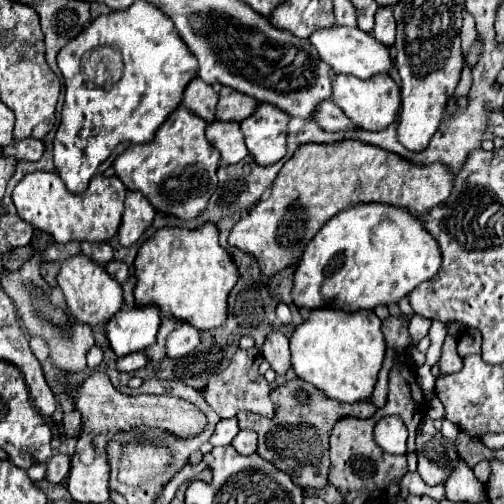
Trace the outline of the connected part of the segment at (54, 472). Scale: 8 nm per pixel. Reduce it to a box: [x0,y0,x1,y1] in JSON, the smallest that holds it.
[46,454,70,484]

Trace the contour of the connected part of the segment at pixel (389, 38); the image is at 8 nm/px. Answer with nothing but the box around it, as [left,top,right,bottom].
[370,6,396,46]

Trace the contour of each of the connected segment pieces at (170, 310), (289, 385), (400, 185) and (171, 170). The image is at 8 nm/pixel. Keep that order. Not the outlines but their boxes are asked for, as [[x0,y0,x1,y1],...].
[[134,224,240,330],[236,380,376,490],[228,140,456,274],[114,106,220,220]]

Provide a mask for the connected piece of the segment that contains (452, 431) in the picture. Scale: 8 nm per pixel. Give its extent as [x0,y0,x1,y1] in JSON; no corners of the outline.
[440,420,460,446]

